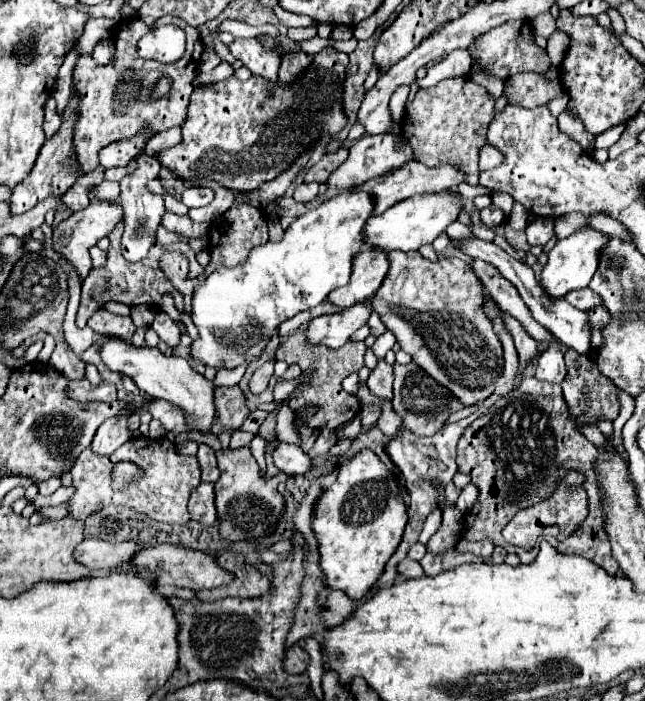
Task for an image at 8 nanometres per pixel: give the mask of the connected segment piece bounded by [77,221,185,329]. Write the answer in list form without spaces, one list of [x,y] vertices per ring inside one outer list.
[[[121,221],[113,227],[113,231],[109,233],[109,239],[111,239],[111,245],[107,249],[107,263],[99,269],[91,269],[91,273],[87,275],[87,279],[83,281],[81,285],[81,305],[79,305],[79,311],[77,311],[77,327],[83,329],[87,325],[87,319],[97,313],[97,309],[103,309],[105,303],[109,301],[117,301],[117,303],[125,303],[129,307],[133,305],[151,305],[151,307],[159,307],[161,305],[161,297],[165,293],[169,293],[175,301],[175,307],[179,313],[185,313],[185,307],[183,307],[183,297],[181,293],[177,293],[173,289],[171,283],[167,283],[167,279],[163,277],[163,273],[159,271],[159,255],[163,253],[163,249],[159,245],[153,245],[153,249],[149,249],[149,255],[137,263],[131,263],[127,261],[123,255],[121,255],[121,249],[119,249],[119,243],[121,243],[121,233],[123,233],[123,225]]]

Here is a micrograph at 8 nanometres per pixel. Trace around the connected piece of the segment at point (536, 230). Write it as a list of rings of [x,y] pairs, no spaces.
[[[537,217],[537,221],[531,223],[525,233],[529,245],[547,245],[547,241],[553,237],[553,223],[549,219]]]

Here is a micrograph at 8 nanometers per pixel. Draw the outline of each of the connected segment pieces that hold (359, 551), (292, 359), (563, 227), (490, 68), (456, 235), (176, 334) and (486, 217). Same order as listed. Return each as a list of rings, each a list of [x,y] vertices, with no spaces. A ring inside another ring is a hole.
[[[363,449],[337,469],[337,479],[329,485],[313,509],[311,529],[319,545],[319,565],[329,589],[339,589],[351,599],[361,599],[381,577],[387,559],[401,543],[407,521],[407,507],[401,497],[397,475],[381,459]]]
[[[297,331],[293,335],[289,335],[279,351],[277,351],[277,361],[285,361],[287,365],[291,363],[297,363],[301,367],[301,371],[305,373],[305,379],[301,383],[307,383],[309,387],[303,389],[299,395],[295,395],[293,399],[289,399],[289,407],[291,411],[297,415],[297,413],[303,413],[307,407],[315,407],[317,413],[311,413],[305,417],[303,425],[305,427],[311,427],[311,429],[331,429],[335,431],[339,425],[351,421],[359,411],[361,411],[361,403],[357,397],[349,395],[343,391],[341,387],[341,381],[351,375],[351,373],[357,373],[365,363],[363,363],[363,357],[365,357],[365,343],[345,343],[341,349],[327,349],[323,345],[305,345],[305,333],[303,331]]]
[[[573,212],[566,215],[563,215],[561,217],[557,217],[555,219],[555,228],[554,233],[558,237],[558,239],[563,239],[574,233],[576,230],[581,229],[582,227],[585,227],[589,224],[589,217],[593,215],[588,215],[584,213],[579,212]]]
[[[527,19],[521,21],[507,21],[505,25],[499,25],[497,29],[491,29],[489,33],[479,35],[475,41],[475,51],[473,51],[473,59],[479,65],[479,71],[483,71],[485,75],[495,75],[499,79],[507,79],[515,73],[521,71],[535,71],[535,73],[543,73],[549,69],[549,57],[545,53],[545,49],[539,49],[533,43],[533,31],[531,31],[531,23]]]
[[[458,220],[447,227],[446,233],[452,240],[457,241],[457,244],[460,243],[459,241],[461,241],[463,237],[472,235],[471,229],[468,226],[460,223]]]
[[[157,313],[155,315],[155,321],[151,325],[155,329],[155,333],[159,335],[161,341],[165,341],[169,347],[177,347],[179,345],[179,337],[181,337],[181,331],[179,327],[171,321],[171,317],[167,313]]]
[[[489,205],[479,211],[479,219],[485,227],[497,227],[505,219],[505,213],[501,213],[501,209],[497,209],[495,205]]]

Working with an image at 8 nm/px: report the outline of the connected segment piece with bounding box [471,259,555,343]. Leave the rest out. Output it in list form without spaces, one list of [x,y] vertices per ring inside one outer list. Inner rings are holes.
[[[475,259],[471,263],[471,267],[473,267],[475,275],[479,277],[483,289],[493,297],[493,301],[499,305],[499,309],[503,309],[503,313],[509,313],[513,319],[517,319],[535,341],[539,341],[539,343],[555,341],[555,337],[545,327],[541,327],[541,325],[537,325],[537,321],[533,321],[531,313],[523,305],[517,289],[505,277],[501,277],[501,273],[493,265],[489,265],[481,259]]]

